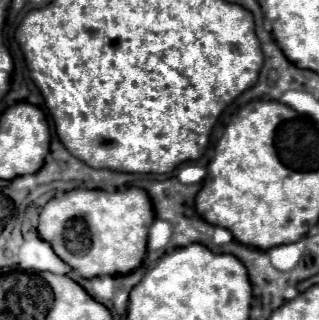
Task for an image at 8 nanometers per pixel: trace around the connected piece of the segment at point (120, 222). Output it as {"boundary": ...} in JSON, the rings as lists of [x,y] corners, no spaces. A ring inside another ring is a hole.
{"boundary":[[[78,188],[46,204],[38,232],[54,246],[54,252],[84,278],[102,274],[124,276],[140,268],[146,256],[146,240],[152,222],[152,202],[142,188],[128,188],[124,192]]]}

